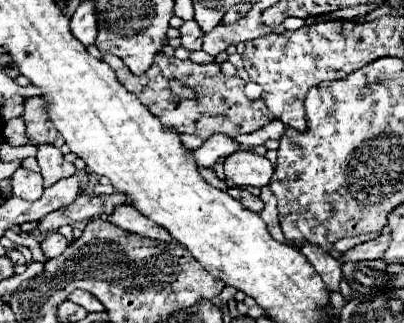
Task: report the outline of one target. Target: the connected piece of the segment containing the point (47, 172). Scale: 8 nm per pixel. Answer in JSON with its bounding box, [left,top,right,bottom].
[36,145,76,187]

